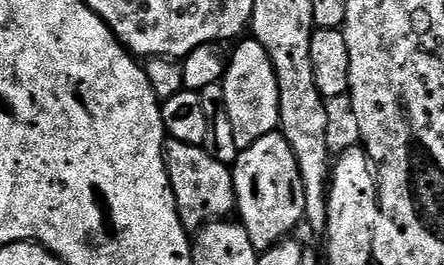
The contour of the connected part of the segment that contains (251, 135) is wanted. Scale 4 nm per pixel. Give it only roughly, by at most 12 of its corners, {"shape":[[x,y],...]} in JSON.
{"shape":[[237,44],[221,81],[239,151],[279,130],[264,45]]}

